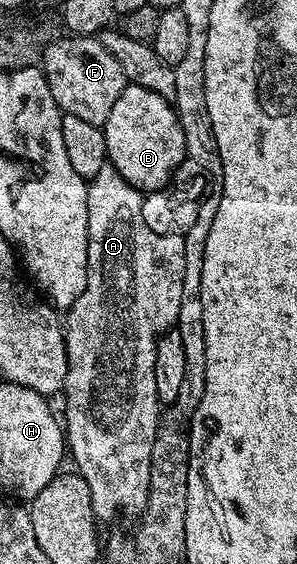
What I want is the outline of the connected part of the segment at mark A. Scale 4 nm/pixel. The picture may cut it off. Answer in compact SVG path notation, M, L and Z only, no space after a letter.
M110 165L103 167L97 177L89 180L87 185L87 280L85 293L73 301L73 305L66 308L63 335L65 336L65 349L67 350L67 376L63 382L61 400L63 399L63 415L65 420L66 450L75 458L74 466L78 474L85 477L89 485L89 493L93 497L93 513L100 524L106 525L114 521L118 515L138 516L147 508L149 497L149 477L151 476L151 458L153 457L153 441L157 437L159 420L161 418L161 404L157 393L157 380L153 378L153 369L157 361L157 345L159 339L178 324L181 313L181 289L185 285L185 245L183 235L158 235L147 224L143 216L144 192L129 185L117 169Z

